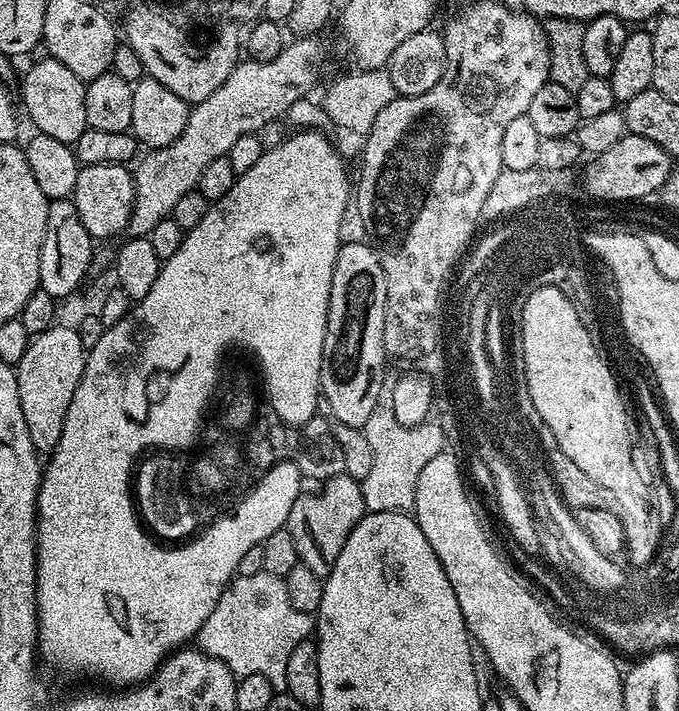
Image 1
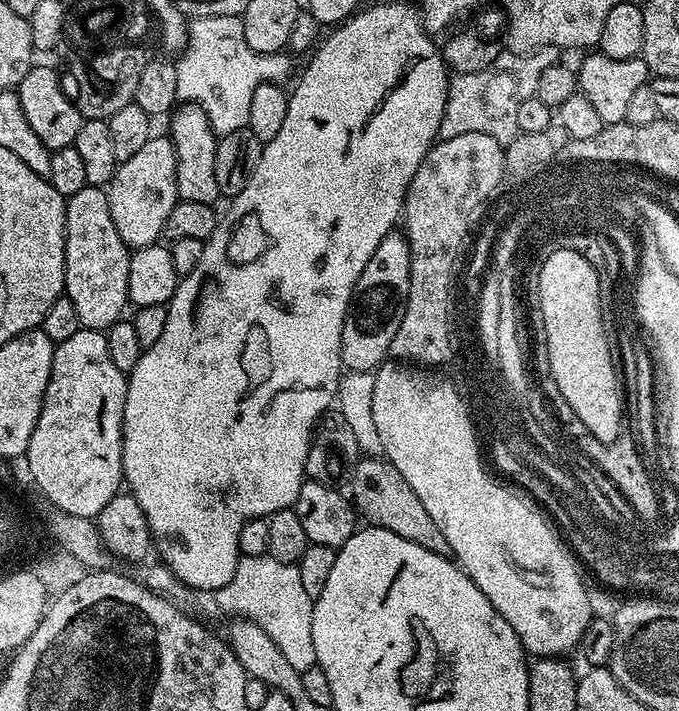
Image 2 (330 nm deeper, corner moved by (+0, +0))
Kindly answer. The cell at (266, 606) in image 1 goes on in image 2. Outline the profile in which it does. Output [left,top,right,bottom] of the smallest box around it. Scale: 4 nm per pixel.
[214,555,317,673]

